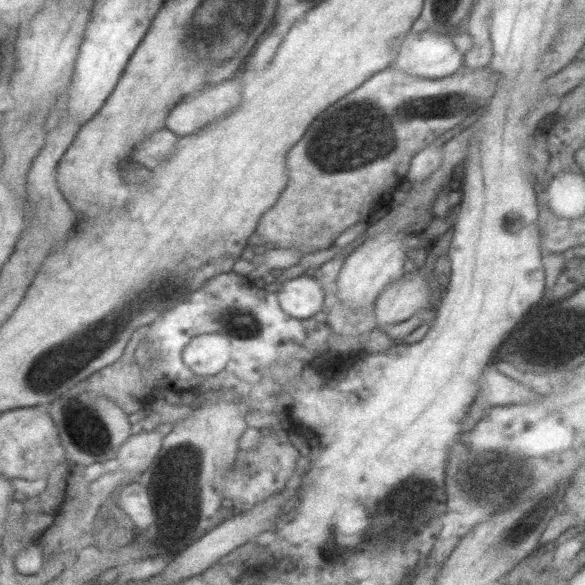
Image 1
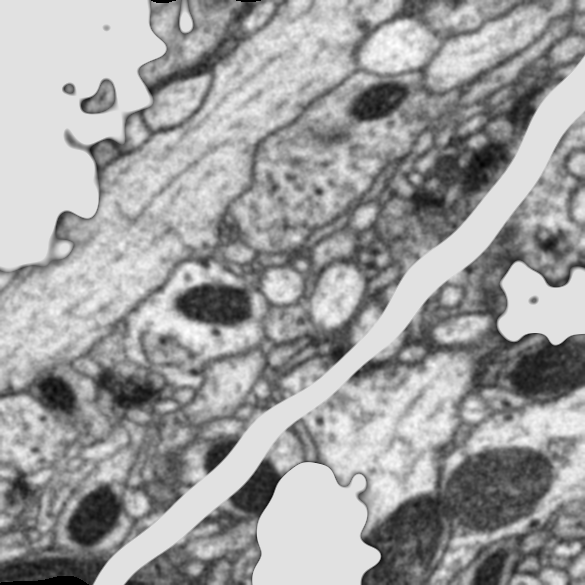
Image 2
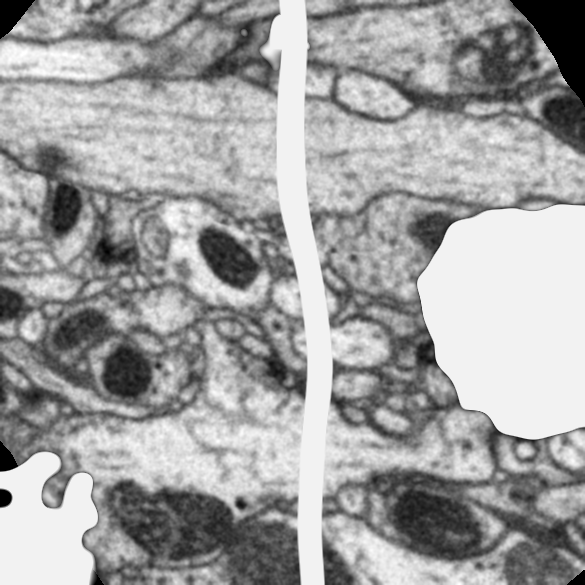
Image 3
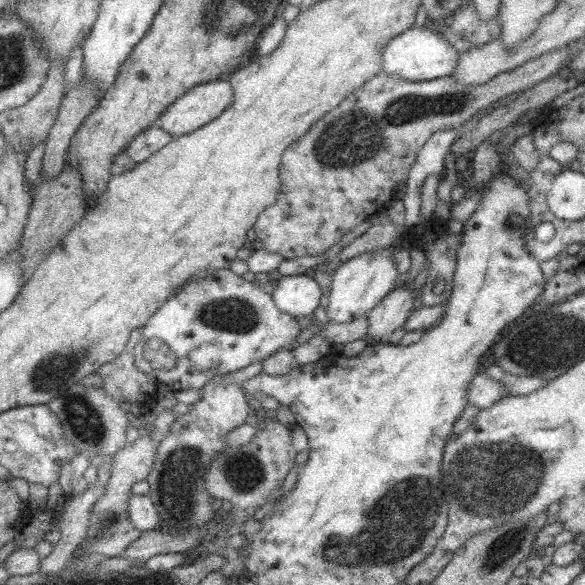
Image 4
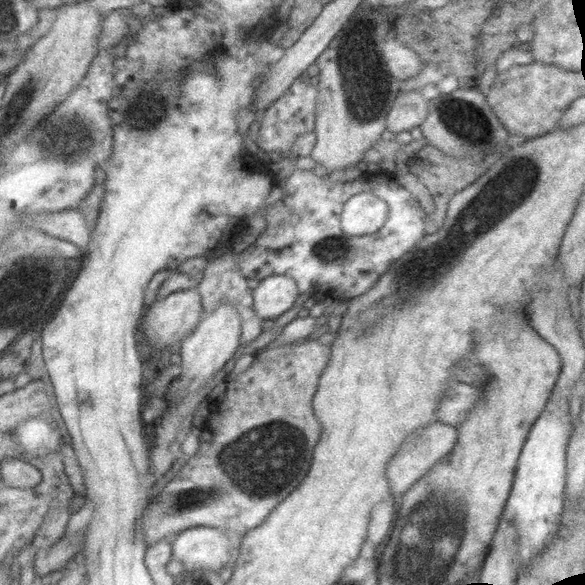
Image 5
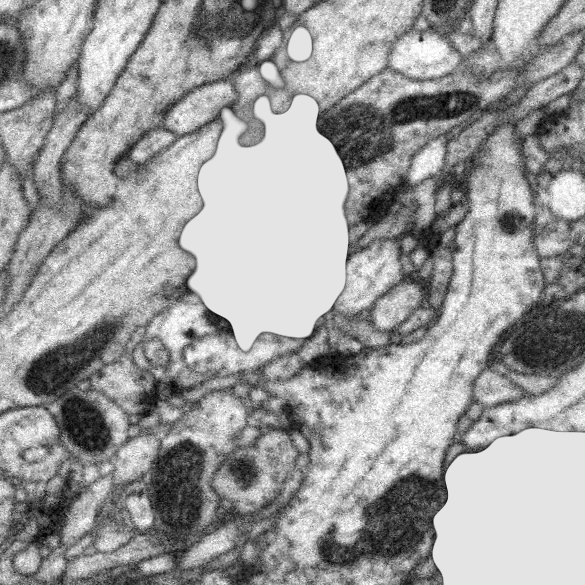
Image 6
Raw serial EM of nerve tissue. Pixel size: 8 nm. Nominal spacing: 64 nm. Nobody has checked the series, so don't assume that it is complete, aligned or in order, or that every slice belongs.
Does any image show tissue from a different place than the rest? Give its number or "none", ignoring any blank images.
none

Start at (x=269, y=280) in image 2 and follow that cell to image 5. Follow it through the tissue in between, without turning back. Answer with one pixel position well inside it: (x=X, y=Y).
(x=271, y=296)

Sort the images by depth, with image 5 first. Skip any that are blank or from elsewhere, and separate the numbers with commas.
5, 1, 6, 4, 3, 2

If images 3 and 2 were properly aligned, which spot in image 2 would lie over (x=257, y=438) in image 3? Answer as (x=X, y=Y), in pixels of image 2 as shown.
(x=386, y=428)

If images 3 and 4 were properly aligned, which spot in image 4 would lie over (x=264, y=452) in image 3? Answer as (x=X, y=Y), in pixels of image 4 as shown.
(x=395, y=414)

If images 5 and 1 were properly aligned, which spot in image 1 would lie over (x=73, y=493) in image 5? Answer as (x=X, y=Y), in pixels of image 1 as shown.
(x=547, y=133)

